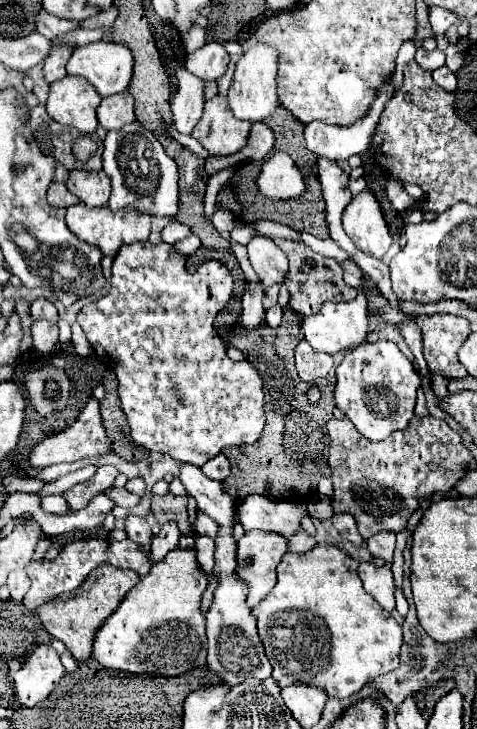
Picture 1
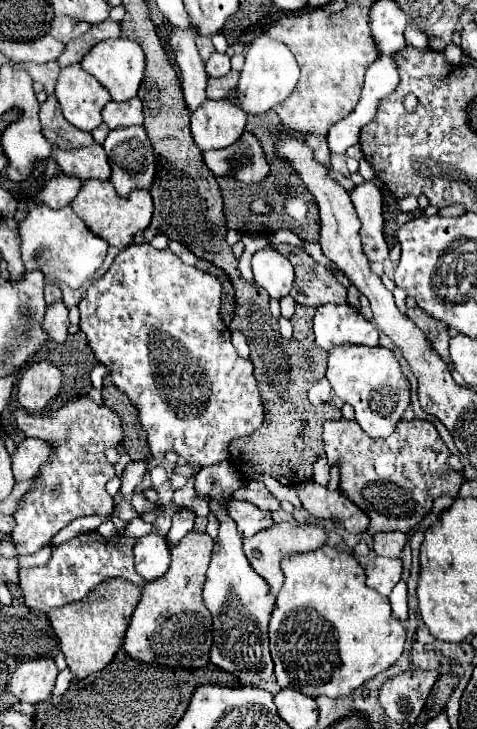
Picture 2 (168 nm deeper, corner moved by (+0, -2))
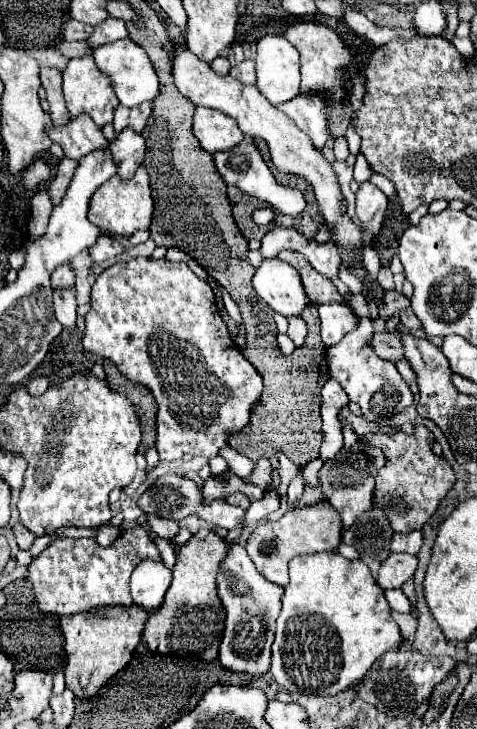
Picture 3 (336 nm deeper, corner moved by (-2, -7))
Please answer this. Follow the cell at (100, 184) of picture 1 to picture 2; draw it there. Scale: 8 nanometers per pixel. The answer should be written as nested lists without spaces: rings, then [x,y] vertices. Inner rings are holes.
[[[95,142],[91,146],[71,148],[71,150],[53,148],[53,156],[57,158],[57,164],[65,174],[79,176],[81,180],[91,180],[91,178],[109,180],[111,166],[107,162],[103,144]]]

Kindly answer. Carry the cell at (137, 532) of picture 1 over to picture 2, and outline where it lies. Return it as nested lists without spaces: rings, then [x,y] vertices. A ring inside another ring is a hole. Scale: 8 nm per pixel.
[[[147,534],[137,540],[135,548],[135,570],[143,582],[161,578],[171,564],[171,554],[165,540],[159,534]]]

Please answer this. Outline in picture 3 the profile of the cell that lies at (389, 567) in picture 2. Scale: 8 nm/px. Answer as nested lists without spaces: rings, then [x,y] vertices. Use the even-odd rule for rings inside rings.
[[[393,553],[381,563],[377,585],[381,589],[401,587],[409,577],[413,577],[415,569],[417,569],[417,557],[407,553]]]

